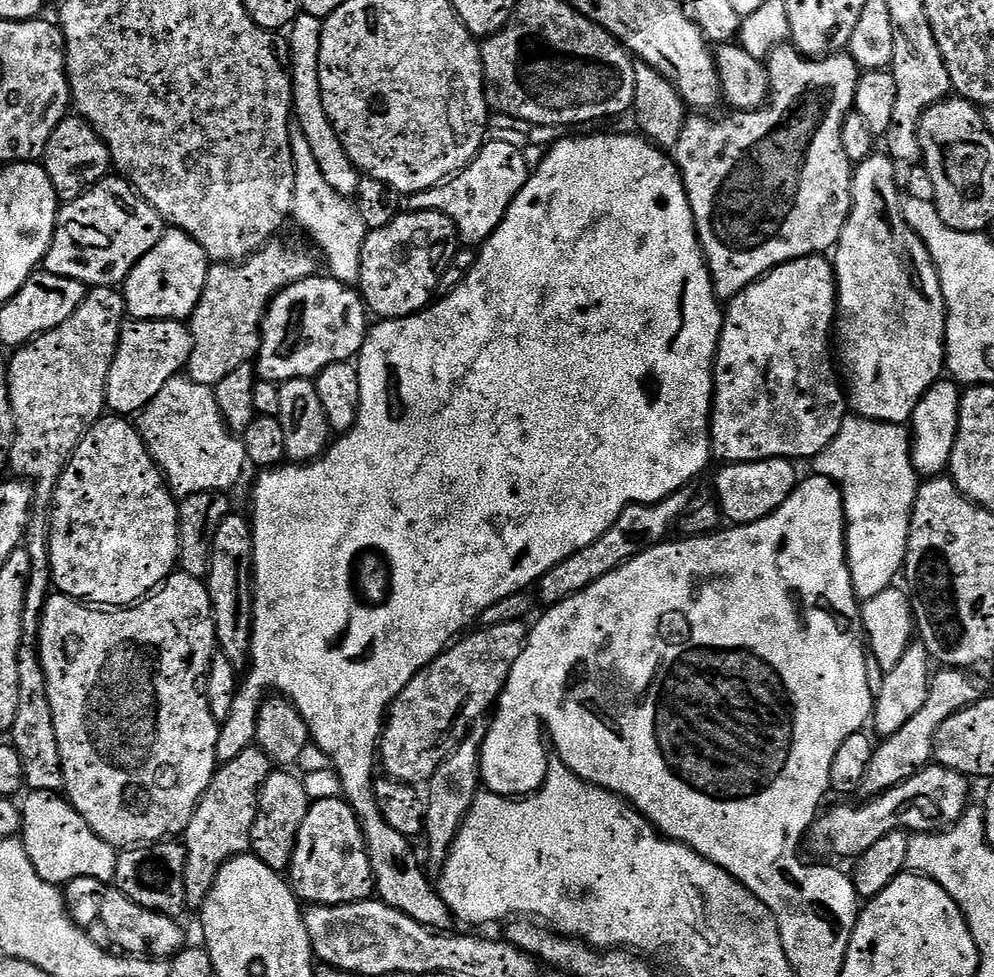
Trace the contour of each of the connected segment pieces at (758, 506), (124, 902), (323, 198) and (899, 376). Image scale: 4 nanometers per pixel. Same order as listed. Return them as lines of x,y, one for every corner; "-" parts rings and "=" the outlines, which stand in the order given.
784,457
759,460
756,463
724,464
716,476
717,501
723,517
733,525
753,524
768,517
799,483
800,476
796,474
795,468
795,463
=
74,878
63,889
63,894
72,921
85,930
96,928
99,943
117,953
167,961
186,947
184,928
179,919
138,906
111,883
98,878
=
298,126
291,130
291,150
295,162
295,204
292,218
318,244
317,249
326,256
327,273
333,280
349,286
359,285
361,280
361,256
370,229
358,213
355,203
344,197
326,181
311,151
306,134
=
873,154
858,165
855,165
852,178
852,213
848,215
846,226
840,235
840,243
834,249
834,267
836,270
836,322
834,325
834,348
838,353
838,368
846,385
846,399
849,409
857,416
868,420
881,420
887,424
904,426
909,423
918,406
918,402
930,391
933,384
941,379
946,368
944,339
948,329
948,308
944,305
944,295
940,285
940,275
918,234
906,222
902,203
902,188
896,185
897,165
887,154

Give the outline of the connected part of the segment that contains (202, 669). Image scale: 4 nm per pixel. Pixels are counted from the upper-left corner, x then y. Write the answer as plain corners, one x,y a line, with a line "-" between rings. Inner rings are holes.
177,570
164,581
159,590
147,598
115,610
101,610
99,607
89,606
63,594
49,595
44,607
44,617
40,622
38,651
46,674
51,710
54,714
54,730
58,734
58,750
62,754
64,792
68,803
80,811
82,818
86,818
94,834
98,834
117,850
127,850
145,844
155,844
158,840
179,837
187,828
205,790
215,778
218,767
216,755
221,725
216,715
212,713
209,700
209,672
218,652
218,639
216,611
212,608
207,583
201,577

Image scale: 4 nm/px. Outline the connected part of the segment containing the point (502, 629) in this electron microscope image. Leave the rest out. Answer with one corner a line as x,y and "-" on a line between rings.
522,620
480,628
473,636
465,635
445,648
433,664
409,682
392,703
380,738
378,756
391,779
417,786
431,781
438,766
469,739
472,723
499,701
514,662
528,644
529,631

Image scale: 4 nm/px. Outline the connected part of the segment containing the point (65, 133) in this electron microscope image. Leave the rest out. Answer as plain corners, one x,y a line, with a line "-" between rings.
69,114
62,122
56,124
54,134
50,134
50,142
46,142
42,167
54,186
57,201
60,202
67,202
86,194
113,171
112,155
106,142
79,114

